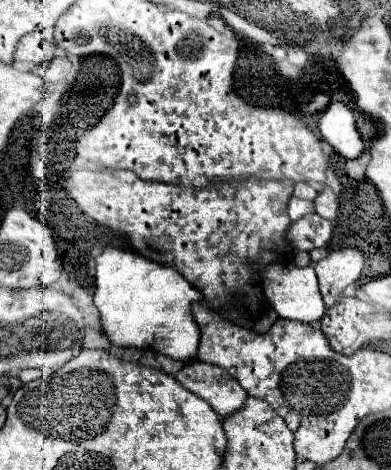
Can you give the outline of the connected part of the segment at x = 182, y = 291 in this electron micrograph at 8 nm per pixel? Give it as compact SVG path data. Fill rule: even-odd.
M112 245L96 257L94 305L100 311L102 331L112 345L162 353L174 361L194 359L200 343L200 329L192 317L194 301L212 309L206 305L204 295L192 287L174 265L160 265L134 251Z

